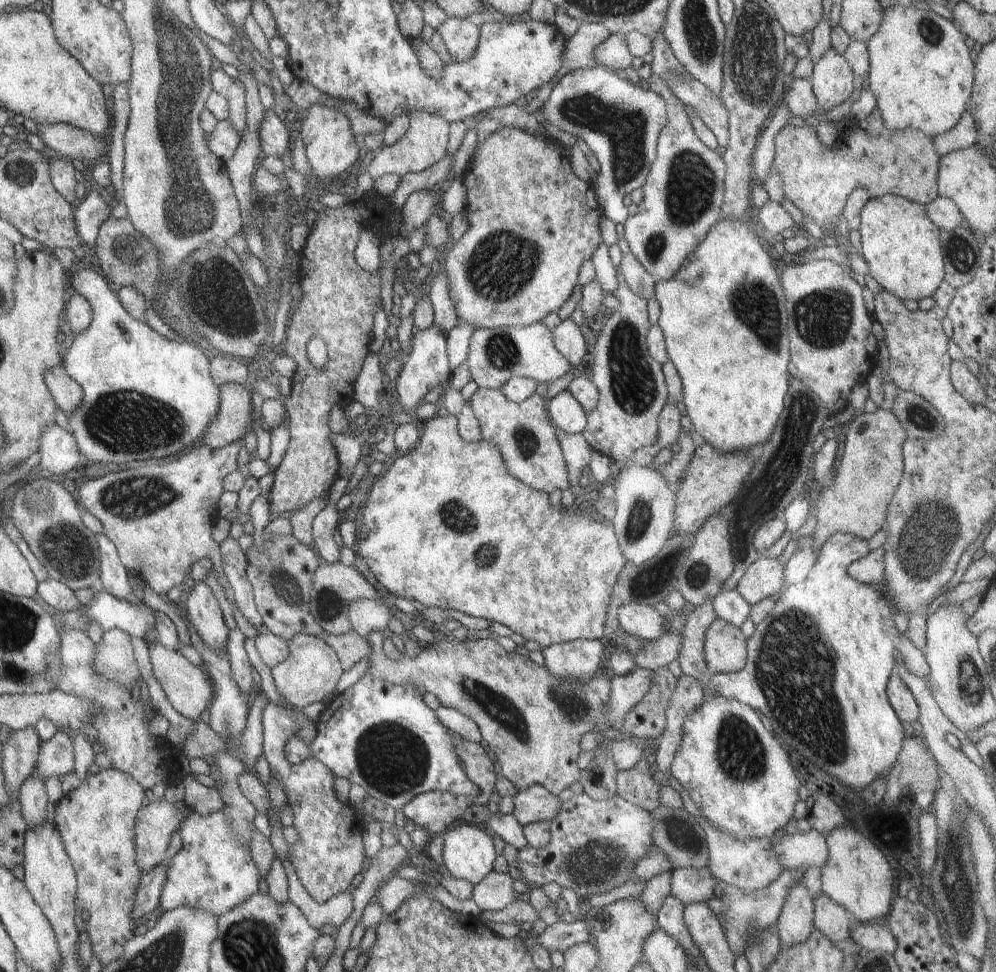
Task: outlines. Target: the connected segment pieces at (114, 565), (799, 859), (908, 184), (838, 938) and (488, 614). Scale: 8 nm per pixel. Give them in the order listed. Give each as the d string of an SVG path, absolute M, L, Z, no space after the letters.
M99 534L97 543L100 559L100 586L114 598L140 607L143 603L132 591L127 568L120 560L116 545L105 535Z
M812 828L804 833L797 832L794 836L784 836L773 849L782 868L791 871L806 870L811 866L822 868L829 855L826 837Z
M878 108L864 120L848 119L846 128L838 134L835 143L827 147L819 141L815 128L810 128L808 125L794 127L787 124L775 138L773 164L782 175L786 198L791 200L803 214L814 218L818 226L824 230L824 234L827 235L839 225L838 214L843 212L850 193L856 187L866 188L871 198L880 198L887 194L898 195L925 206L939 196L937 172L940 155L936 152L933 137L913 128L891 131L884 126Z
M820 893L813 900L813 924L833 943L838 945L850 937L851 914L826 893Z
M449 414L447 418L435 416L424 422L424 434L419 443L408 453L398 457L383 475L375 482L365 496L364 516L360 534L357 536L355 549L366 560L368 568L374 573L377 581L397 597L414 601L419 607L438 606L454 608L466 612L470 616L480 616L491 622L500 622L511 628L513 632L524 636L526 640L534 640L540 646L574 642L580 639L598 639L606 637L608 632L607 606L611 600L611 592L616 584L620 571L627 563L620 552L613 523L597 517L587 508L554 508L548 501L548 493L534 490L521 480L514 478L507 469L500 451L495 445L482 439L469 443L462 440L457 429L457 418Z

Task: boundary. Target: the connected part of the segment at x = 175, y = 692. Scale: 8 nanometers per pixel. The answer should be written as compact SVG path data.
M158 642L149 646L149 659L155 679L164 689L168 702L176 709L176 712L191 721L200 720L200 714L208 708L213 697L213 688L205 670L194 666L178 651L172 652Z

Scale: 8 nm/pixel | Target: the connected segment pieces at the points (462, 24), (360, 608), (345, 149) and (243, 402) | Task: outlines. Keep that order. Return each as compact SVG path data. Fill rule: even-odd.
M448 17L437 28L454 63L463 63L475 57L479 27L468 18Z
M358 600L349 606L349 619L352 628L364 638L372 630L388 634L388 624L394 617L395 608L388 608L381 600Z
M316 103L302 114L301 121L300 134L306 145L307 160L315 173L315 178L326 178L326 180L344 178L348 168L360 160L359 146L351 131L348 117L333 107Z
M226 383L220 385L219 389L219 413L199 442L209 447L236 443L252 428L251 392L238 383Z

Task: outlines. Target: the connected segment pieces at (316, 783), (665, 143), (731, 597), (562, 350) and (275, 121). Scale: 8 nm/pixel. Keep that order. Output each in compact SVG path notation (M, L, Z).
M267 703L262 711L263 724L263 755L268 761L271 777L276 778L282 785L286 795L286 802L294 815L293 827L297 830L297 841L291 844L291 862L295 868L298 880L308 891L308 894L319 903L338 893L347 895L348 888L356 883L360 870L364 866L363 832L365 820L358 814L352 804L346 804L336 797L334 790L335 774L324 766L323 762L310 756L300 764L293 765L284 756L284 746L291 736L300 736L307 743L314 740L317 733L316 722L308 719L294 705L281 705L280 703Z
M652 73L645 83L646 88L660 93L667 104L668 122L660 131L657 140L657 155L648 171L642 187L644 198L638 205L638 213L629 216L624 222L624 238L630 252L642 264L654 279L668 280L682 266L682 262L706 238L708 231L721 219L721 206L725 197L726 165L724 159L715 150L708 148L695 133L689 116L684 110L685 104L670 93L663 78Z
M734 589L723 590L712 600L715 616L729 622L732 626L740 627L749 617L751 606L742 598L742 595Z
M571 318L565 319L553 331L553 343L558 352L574 368L583 368L589 358L590 351L580 329Z
M265 109L264 120L259 128L262 156L273 156L288 161L289 131L287 122L281 121L273 109Z

